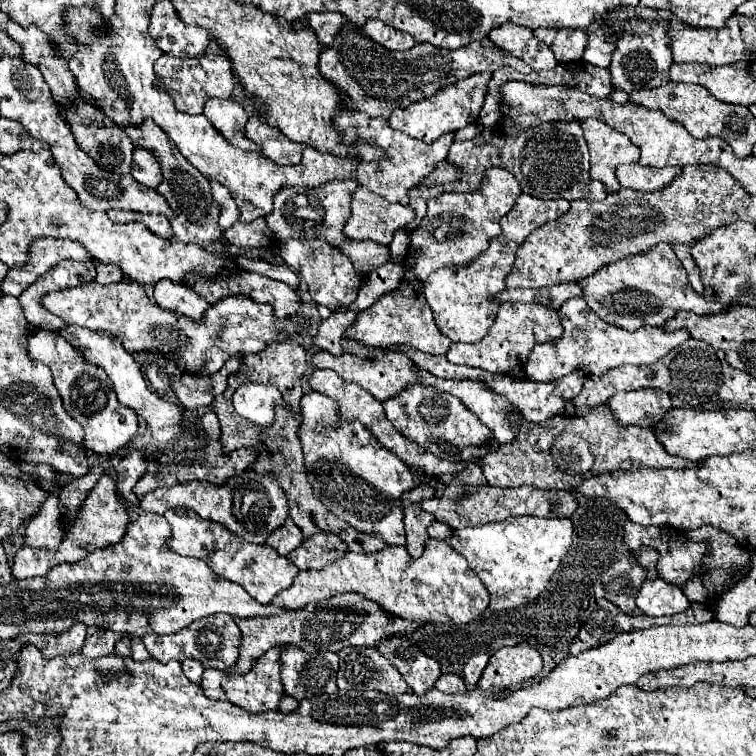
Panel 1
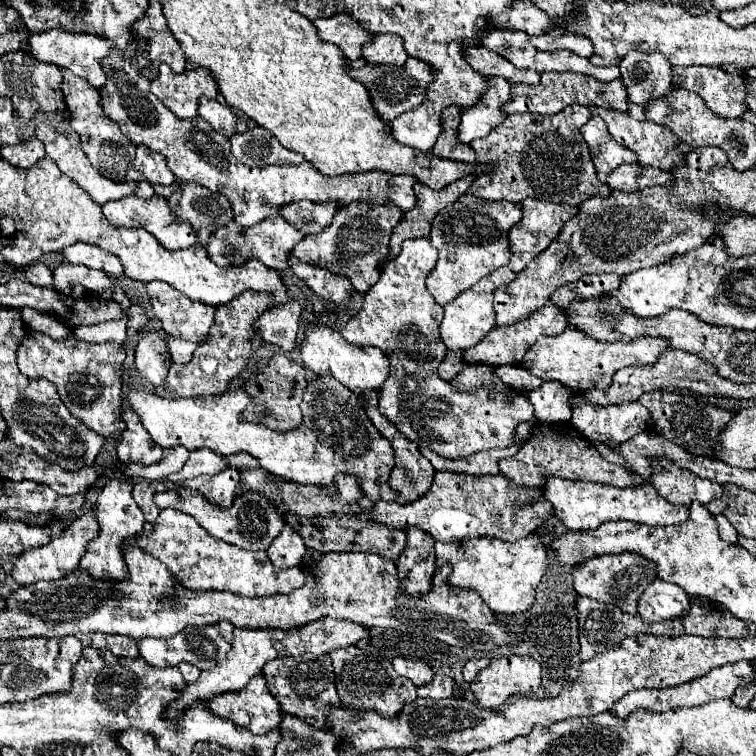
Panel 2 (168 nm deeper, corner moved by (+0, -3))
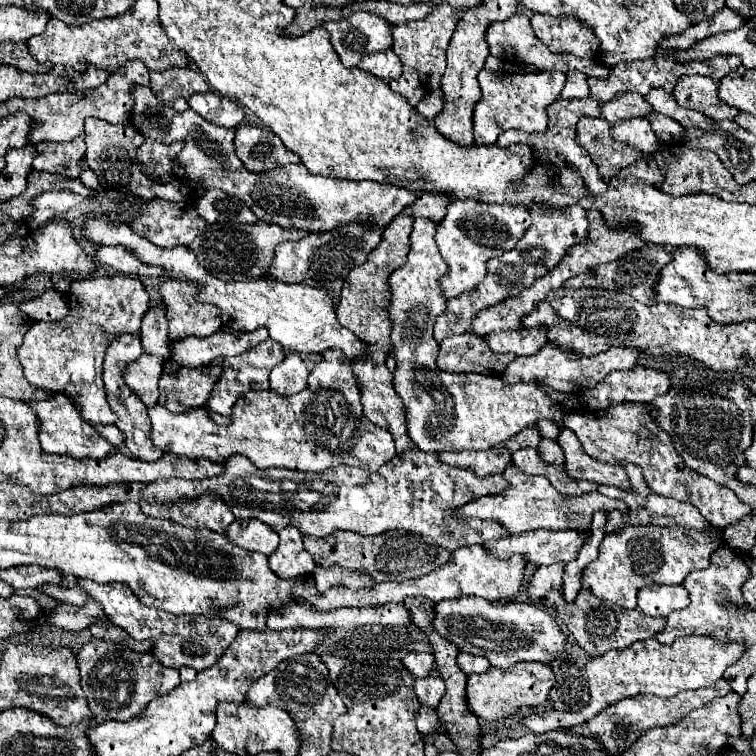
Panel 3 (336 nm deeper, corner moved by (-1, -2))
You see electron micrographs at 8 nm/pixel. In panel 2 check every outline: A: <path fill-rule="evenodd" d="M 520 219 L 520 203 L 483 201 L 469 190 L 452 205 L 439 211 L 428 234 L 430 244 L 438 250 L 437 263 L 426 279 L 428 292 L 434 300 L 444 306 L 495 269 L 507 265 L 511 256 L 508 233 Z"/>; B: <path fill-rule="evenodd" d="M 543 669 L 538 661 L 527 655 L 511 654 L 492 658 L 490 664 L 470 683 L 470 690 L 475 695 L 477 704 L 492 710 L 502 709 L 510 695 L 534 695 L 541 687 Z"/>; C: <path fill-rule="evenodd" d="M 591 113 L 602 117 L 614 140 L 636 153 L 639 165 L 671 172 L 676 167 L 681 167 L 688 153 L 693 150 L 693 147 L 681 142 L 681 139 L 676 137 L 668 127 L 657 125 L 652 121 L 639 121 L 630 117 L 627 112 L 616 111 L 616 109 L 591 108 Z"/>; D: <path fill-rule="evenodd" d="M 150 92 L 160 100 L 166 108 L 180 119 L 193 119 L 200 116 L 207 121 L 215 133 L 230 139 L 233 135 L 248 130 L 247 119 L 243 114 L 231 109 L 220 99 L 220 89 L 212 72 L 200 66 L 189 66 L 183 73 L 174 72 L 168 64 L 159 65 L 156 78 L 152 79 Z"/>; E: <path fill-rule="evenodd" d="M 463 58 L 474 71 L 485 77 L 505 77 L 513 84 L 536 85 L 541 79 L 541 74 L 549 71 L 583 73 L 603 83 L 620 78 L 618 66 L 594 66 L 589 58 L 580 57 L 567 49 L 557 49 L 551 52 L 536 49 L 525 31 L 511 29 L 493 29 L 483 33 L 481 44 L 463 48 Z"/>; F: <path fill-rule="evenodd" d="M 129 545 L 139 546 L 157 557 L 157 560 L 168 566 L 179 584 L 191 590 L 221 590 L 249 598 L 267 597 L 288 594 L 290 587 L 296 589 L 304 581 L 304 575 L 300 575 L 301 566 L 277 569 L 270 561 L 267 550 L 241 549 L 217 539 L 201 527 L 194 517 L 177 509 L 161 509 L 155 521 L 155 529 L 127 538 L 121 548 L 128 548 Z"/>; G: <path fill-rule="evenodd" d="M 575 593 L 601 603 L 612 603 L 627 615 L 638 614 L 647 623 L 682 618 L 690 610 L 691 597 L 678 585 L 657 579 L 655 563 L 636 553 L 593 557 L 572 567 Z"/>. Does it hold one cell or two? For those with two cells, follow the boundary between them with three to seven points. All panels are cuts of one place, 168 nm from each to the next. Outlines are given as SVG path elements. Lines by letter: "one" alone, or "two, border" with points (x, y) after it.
A: one
B: one
C: one
D: two, border (219, 99), (203, 95), (197, 104), (198, 115)
E: two, border (481, 45), (500, 54), (515, 66), (531, 68), (540, 74)
F: one
G: two, border (656, 578), (639, 595), (636, 603), (637, 613)

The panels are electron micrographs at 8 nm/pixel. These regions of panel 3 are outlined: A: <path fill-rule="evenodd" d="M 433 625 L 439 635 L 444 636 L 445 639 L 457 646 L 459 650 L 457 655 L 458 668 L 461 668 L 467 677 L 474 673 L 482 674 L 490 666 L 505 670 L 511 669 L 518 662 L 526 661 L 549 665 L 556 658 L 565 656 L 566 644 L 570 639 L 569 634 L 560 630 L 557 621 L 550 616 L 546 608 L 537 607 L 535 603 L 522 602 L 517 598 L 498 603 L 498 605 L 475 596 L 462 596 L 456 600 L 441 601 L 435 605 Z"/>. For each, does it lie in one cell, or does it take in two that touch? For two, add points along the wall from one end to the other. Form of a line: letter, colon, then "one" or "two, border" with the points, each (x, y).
A: two, border (459, 651), (480, 655), (490, 665)

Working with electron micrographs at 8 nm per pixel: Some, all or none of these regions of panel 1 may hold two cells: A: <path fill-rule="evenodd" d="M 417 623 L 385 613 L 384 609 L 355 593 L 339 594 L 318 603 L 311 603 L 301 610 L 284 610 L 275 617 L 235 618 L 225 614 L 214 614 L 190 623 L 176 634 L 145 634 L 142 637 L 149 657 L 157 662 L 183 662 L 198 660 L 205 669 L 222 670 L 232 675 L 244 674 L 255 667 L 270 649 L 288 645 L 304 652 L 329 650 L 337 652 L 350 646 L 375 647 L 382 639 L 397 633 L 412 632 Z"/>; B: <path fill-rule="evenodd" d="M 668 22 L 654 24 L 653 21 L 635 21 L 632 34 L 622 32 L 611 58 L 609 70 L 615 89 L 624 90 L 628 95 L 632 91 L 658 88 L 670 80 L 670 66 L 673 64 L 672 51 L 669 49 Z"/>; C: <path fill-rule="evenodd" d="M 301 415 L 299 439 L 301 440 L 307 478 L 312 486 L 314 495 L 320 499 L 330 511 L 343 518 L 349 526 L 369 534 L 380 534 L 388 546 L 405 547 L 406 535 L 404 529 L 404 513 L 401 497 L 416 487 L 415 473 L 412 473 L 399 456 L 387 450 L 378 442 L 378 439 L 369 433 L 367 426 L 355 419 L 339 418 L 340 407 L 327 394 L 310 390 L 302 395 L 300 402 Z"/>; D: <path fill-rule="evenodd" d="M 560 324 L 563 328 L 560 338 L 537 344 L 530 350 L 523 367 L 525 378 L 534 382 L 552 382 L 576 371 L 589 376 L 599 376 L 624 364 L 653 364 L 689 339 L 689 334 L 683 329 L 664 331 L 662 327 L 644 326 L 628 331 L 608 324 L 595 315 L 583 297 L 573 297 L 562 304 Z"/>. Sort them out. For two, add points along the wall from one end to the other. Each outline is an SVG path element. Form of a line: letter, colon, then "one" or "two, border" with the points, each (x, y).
A: two, border (235, 618), (235, 623), (240, 632), (240, 642), (236, 647), (236, 659), (223, 671)
B: one
C: one
D: one

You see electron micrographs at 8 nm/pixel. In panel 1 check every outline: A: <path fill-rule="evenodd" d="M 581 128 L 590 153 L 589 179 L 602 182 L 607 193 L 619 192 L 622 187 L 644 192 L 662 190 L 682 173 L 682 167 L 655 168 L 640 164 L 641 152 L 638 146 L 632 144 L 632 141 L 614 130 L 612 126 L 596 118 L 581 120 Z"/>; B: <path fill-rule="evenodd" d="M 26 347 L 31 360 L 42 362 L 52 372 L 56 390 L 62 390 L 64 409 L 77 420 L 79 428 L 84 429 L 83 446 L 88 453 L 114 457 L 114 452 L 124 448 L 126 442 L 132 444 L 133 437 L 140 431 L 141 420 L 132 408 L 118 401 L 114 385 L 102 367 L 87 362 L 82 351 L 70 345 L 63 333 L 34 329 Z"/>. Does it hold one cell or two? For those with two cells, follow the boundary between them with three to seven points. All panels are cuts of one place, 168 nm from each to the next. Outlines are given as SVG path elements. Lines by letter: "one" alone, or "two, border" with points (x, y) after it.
A: two, border (638, 163), (625, 162), (616, 168), (614, 172), (616, 179), (623, 186)
B: one

